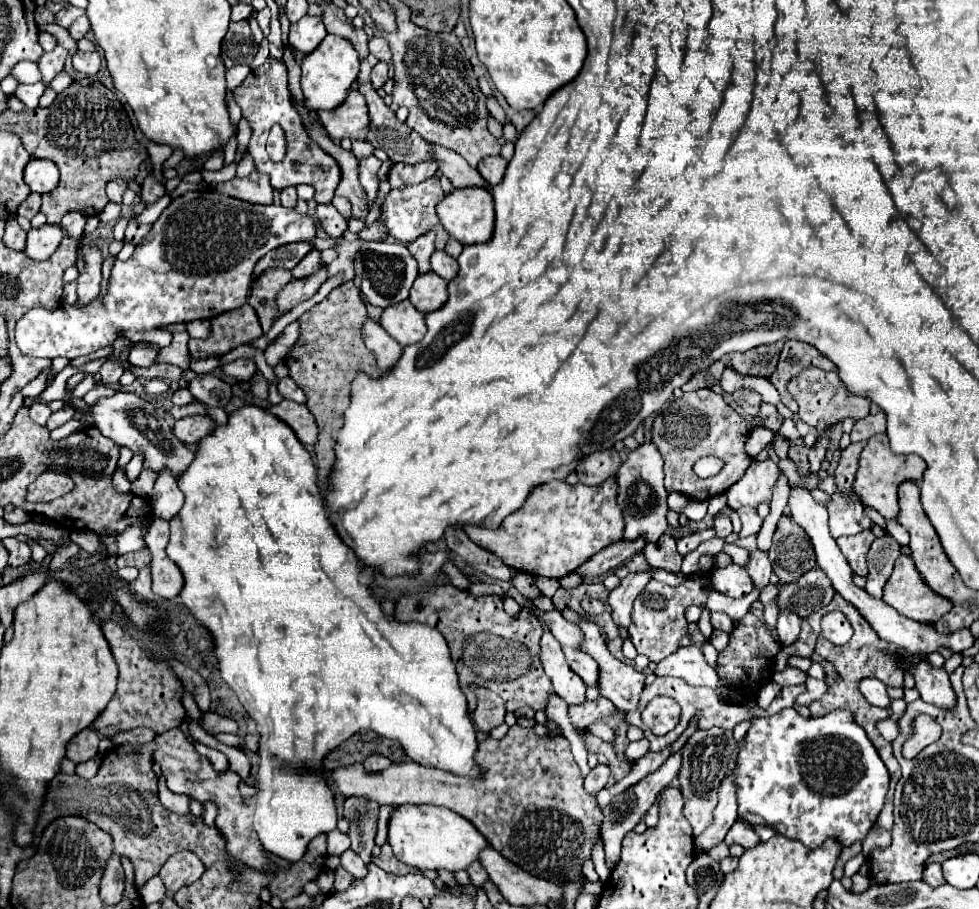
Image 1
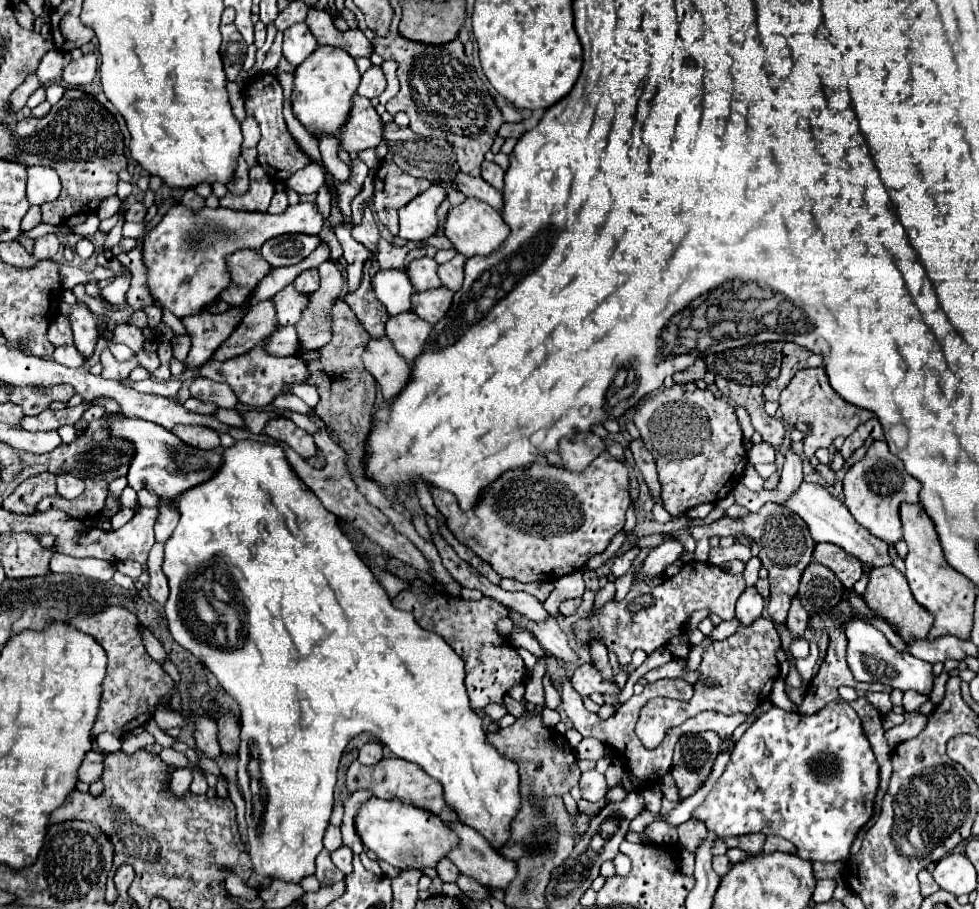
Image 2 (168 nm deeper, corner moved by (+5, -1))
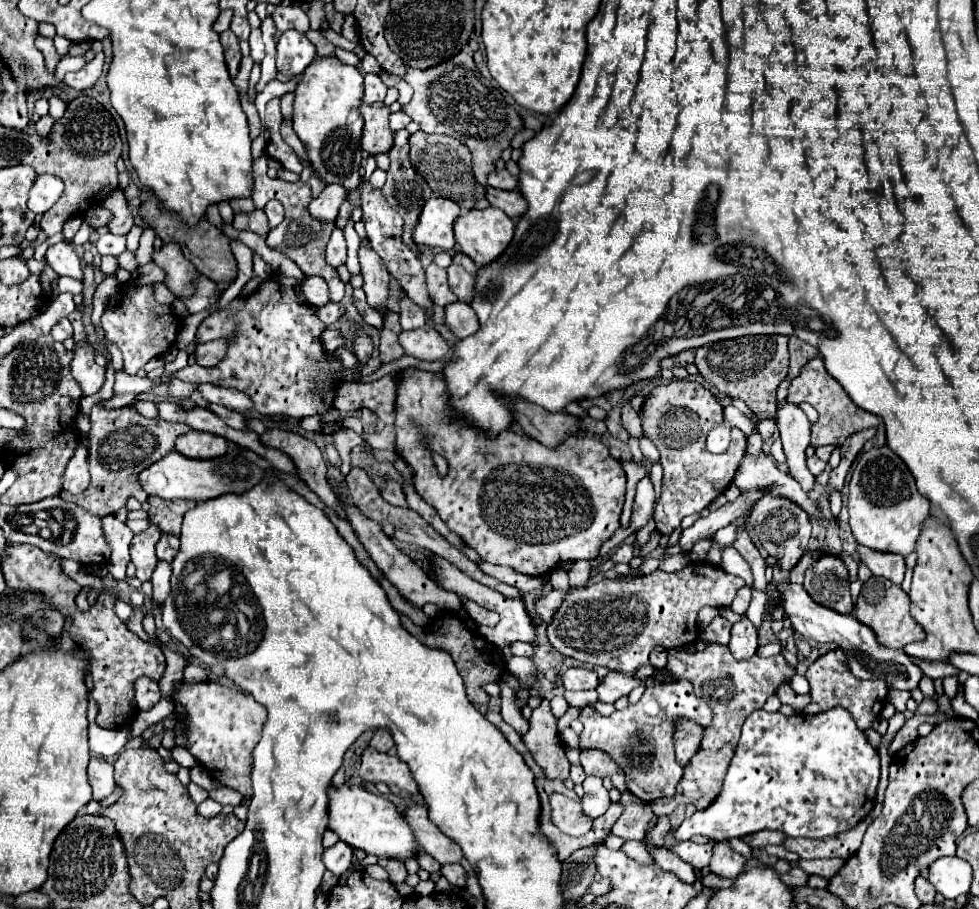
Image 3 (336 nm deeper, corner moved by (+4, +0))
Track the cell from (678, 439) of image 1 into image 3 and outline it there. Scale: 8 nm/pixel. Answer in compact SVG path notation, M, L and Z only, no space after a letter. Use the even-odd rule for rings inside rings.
M671 381L667 385L655 387L647 395L641 411L643 433L659 449L663 465L663 489L661 499L655 505L657 531L671 535L683 517L703 511L717 495L721 495L737 473L739 461L747 449L747 438L736 427L731 430L731 445L723 455L713 455L705 449L707 433L723 423L723 407L711 395L709 389L695 381Z

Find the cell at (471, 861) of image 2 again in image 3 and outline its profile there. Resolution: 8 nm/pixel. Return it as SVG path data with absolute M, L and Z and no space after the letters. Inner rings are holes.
M411 805L403 813L403 817L413 829L415 841L425 853L429 853L439 863L459 863L461 861L463 855L461 855L459 845L455 845L439 829L435 829L435 825L431 825L425 805Z

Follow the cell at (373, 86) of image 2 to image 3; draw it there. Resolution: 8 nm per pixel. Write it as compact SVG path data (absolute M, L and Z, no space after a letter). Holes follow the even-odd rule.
M365 75L365 97L363 97L363 103L367 105L373 105L373 103L379 103L385 99L385 93L387 93L387 87L385 83L379 79L379 75Z

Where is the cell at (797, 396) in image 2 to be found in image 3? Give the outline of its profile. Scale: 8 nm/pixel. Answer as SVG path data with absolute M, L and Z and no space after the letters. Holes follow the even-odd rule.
M815 357L811 361L807 361L807 365L801 369L801 373L791 381L789 387L789 401L795 401L797 405L801 401L807 401L809 405L813 405L819 413L817 423L813 425L811 431L811 445L819 447L819 445L841 445L849 435L867 429L867 427L879 427L881 425L881 417L875 417L873 413L863 411L861 407L857 407L851 397L845 393L845 389L827 373L823 359Z

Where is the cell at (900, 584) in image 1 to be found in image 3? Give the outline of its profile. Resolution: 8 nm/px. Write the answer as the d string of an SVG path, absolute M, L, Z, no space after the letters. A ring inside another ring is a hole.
M871 577L867 583L863 583L863 589L855 605L855 617L863 625L873 629L879 645L885 645L891 649L903 649L913 641L925 639L923 627L909 615L909 597L903 593L901 587L887 581L885 577Z

